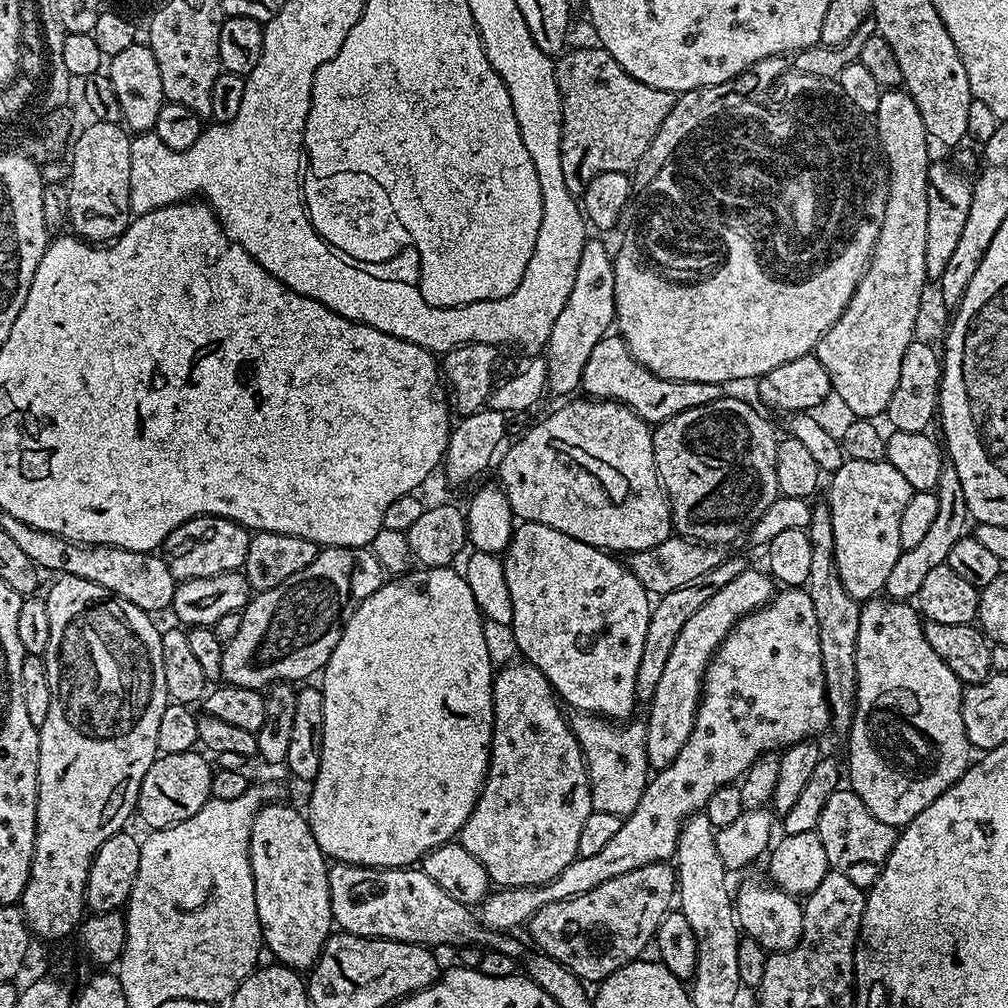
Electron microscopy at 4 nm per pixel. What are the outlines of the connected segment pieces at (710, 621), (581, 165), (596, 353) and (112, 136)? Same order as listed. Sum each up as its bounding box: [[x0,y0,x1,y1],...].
[[646,566,774,770],[555,46,678,198],[580,334,721,426],[66,119,134,246]]

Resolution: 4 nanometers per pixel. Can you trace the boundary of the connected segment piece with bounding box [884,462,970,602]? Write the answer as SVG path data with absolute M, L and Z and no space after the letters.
M951 462L942 466L942 474L938 474L938 482L934 489L938 498L938 515L930 525L930 531L918 542L918 546L910 546L901 551L898 562L894 562L894 570L890 570L890 578L886 578L884 592L889 600L911 601L922 590L922 581L926 574L934 570L934 566L948 563L948 555L954 546L966 535L970 528L970 517L966 506L966 494L962 490L962 478L958 478L958 470L954 470Z

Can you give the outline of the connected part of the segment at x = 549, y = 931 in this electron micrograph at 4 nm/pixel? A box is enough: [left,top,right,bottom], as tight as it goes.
[526,863,677,982]

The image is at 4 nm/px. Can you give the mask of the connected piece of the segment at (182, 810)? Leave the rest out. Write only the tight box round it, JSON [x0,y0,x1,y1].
[136,750,213,829]

